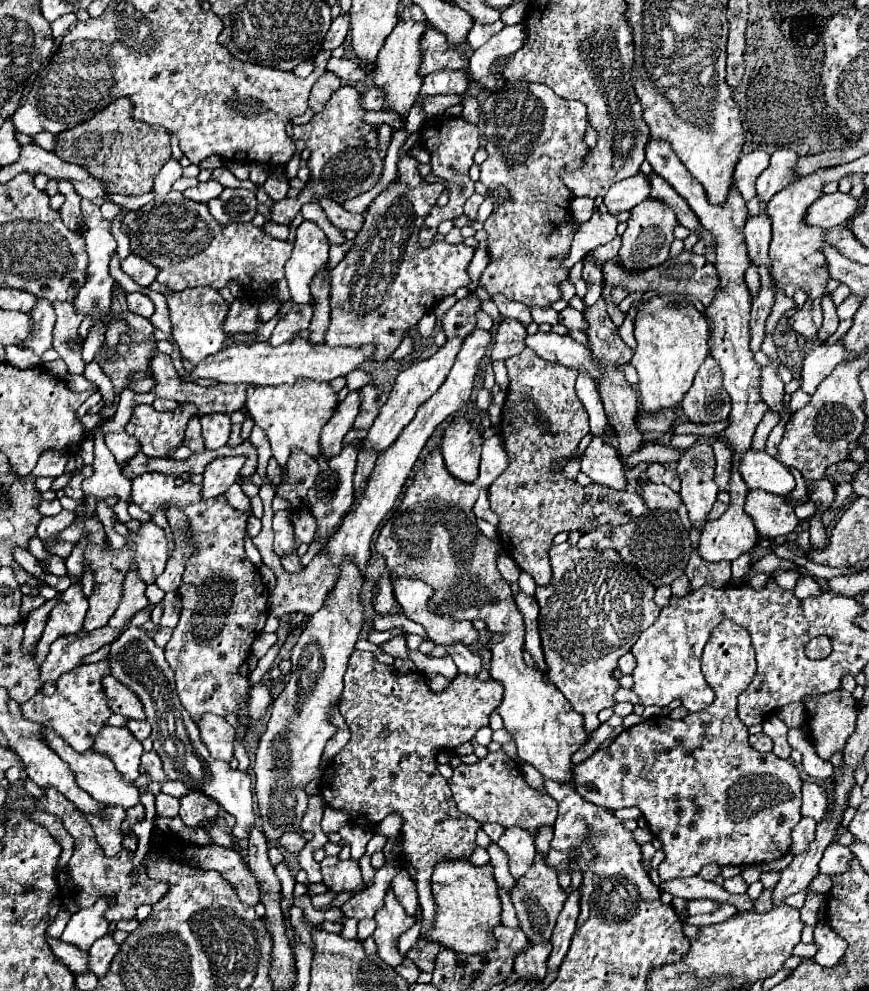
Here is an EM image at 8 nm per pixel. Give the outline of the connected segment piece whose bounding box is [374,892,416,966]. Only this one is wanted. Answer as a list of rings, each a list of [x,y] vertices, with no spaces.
[[[392,892],[386,894],[384,906],[376,912],[374,918],[378,924],[374,930],[378,958],[382,958],[390,966],[400,966],[406,956],[398,950],[398,938],[416,924],[416,918],[410,918],[406,910],[402,910]]]

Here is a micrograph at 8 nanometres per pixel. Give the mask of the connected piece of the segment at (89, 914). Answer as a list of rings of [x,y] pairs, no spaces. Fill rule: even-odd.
[[[100,898],[94,906],[82,908],[80,912],[72,914],[62,934],[62,940],[76,944],[82,950],[88,950],[94,944],[94,940],[98,940],[108,932],[110,922],[106,922],[104,916],[106,910],[108,910],[108,898]]]

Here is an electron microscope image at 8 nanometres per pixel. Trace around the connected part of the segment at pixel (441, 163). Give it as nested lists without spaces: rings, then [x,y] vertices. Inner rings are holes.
[[[436,116],[426,118],[420,128],[420,140],[424,148],[430,152],[430,166],[436,176],[440,176],[450,186],[450,202],[444,208],[432,208],[428,218],[424,220],[424,226],[420,230],[420,242],[422,246],[430,246],[430,242],[436,236],[436,228],[442,220],[454,220],[462,214],[464,202],[474,194],[474,182],[468,178],[468,170],[474,164],[474,152],[480,148],[480,132],[474,124],[462,120],[462,118],[450,118],[450,116]],[[426,132],[428,138],[426,138]]]

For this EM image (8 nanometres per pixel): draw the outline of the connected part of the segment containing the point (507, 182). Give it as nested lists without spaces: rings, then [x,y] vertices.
[[[518,80],[506,82],[504,88],[488,92],[482,104],[482,120],[488,158],[480,164],[480,182],[488,188],[488,192],[494,192],[498,186],[506,186],[510,196],[504,202],[498,202],[484,222],[484,230],[488,232],[490,262],[480,276],[480,286],[492,296],[504,294],[506,298],[524,302],[530,308],[550,308],[562,298],[560,284],[568,280],[570,274],[570,270],[564,268],[564,260],[570,254],[570,244],[574,238],[574,218],[570,214],[574,192],[564,186],[562,170],[574,170],[574,166],[590,154],[590,148],[584,142],[584,132],[588,128],[586,106],[578,100],[558,98],[544,84]]]

